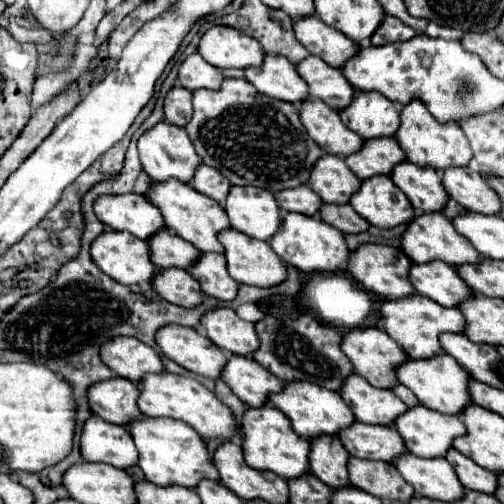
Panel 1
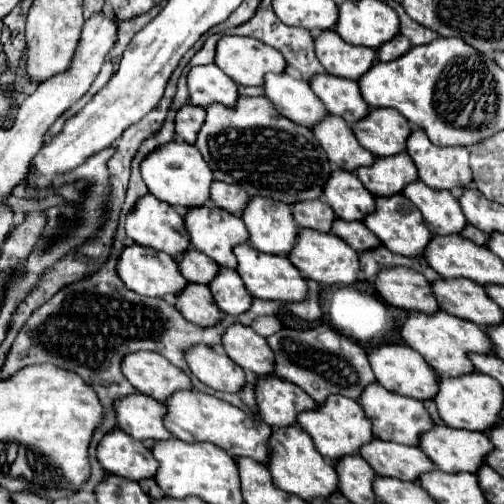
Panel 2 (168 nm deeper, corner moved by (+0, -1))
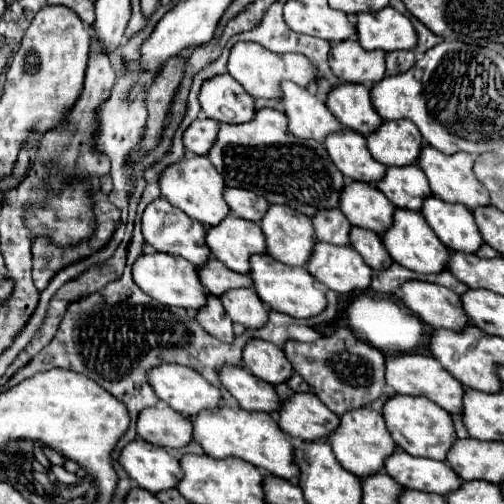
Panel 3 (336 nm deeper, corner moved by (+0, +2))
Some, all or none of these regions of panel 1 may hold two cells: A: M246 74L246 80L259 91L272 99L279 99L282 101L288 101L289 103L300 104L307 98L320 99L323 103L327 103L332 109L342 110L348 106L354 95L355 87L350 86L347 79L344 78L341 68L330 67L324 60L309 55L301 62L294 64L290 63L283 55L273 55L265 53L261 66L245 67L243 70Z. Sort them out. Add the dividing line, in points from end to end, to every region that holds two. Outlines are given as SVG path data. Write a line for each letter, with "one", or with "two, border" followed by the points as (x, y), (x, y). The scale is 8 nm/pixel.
A: two, border (295, 66), (297, 74), (307, 85), (309, 97)

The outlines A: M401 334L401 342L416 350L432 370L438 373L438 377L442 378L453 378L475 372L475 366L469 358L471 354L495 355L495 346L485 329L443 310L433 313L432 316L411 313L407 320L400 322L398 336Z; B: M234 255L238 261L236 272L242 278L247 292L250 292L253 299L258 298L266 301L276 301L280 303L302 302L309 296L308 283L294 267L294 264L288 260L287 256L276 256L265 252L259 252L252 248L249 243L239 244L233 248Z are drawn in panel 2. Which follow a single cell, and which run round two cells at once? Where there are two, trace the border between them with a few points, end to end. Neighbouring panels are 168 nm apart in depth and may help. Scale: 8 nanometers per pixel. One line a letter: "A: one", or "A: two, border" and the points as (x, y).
A: one
B: one

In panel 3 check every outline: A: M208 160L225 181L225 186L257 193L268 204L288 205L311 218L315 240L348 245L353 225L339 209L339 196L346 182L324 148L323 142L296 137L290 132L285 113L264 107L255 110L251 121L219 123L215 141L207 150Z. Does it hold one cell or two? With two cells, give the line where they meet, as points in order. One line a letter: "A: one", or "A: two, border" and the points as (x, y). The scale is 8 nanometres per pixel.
A: two, border (338, 208), (321, 208), (310, 217)

